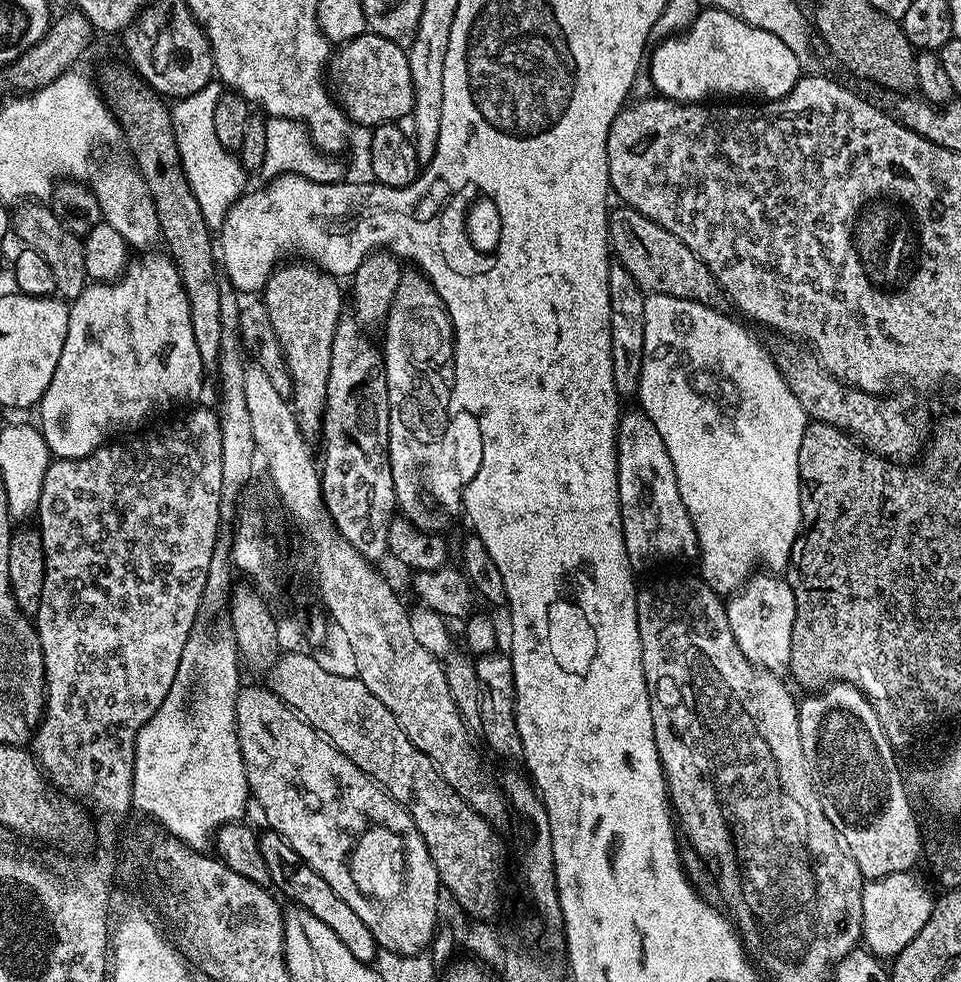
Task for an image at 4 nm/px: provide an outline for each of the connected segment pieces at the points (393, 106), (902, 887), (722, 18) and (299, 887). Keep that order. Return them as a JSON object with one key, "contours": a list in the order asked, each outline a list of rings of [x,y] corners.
{"contours":[[[[367,31],[363,36],[339,45],[326,68],[331,91],[353,125],[391,124],[411,113],[414,86],[410,78],[408,53],[394,42]]],[[[906,871],[867,881],[862,894],[861,937],[867,940],[884,940],[884,952],[894,958],[917,936],[930,918],[935,904],[927,884],[918,872]]],[[[704,8],[697,12],[696,21],[679,37],[677,44],[664,42],[656,53],[651,53],[652,76],[650,84],[657,88],[661,97],[681,102],[704,102],[709,98],[763,98],[765,101],[777,100],[788,93],[801,78],[802,69],[798,58],[790,46],[785,46],[782,38],[774,38],[770,30],[758,30],[742,22],[734,14],[717,8]]],[[[264,830],[264,833],[259,833],[258,839],[262,858],[266,861],[266,870],[270,870],[271,887],[281,897],[284,895],[286,899],[292,900],[288,902],[295,907],[304,908],[310,914],[314,914],[318,922],[326,922],[326,926],[330,926],[330,930],[334,930],[334,934],[342,938],[342,946],[346,946],[346,950],[350,950],[354,958],[358,958],[363,964],[372,964],[378,949],[374,934],[370,934],[366,922],[362,922],[362,918],[358,918],[358,914],[354,914],[354,910],[350,910],[350,906],[346,906],[346,902],[342,902],[342,898],[338,898],[338,894],[330,890],[330,882],[326,882],[322,874],[315,872],[296,853],[294,846],[290,846],[290,842],[286,842],[286,838],[282,838],[278,833]]]]}

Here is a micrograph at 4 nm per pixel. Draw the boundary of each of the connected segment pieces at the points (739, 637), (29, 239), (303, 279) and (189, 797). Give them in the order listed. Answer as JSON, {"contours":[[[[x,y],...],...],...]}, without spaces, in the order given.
{"contours":[[[[776,574],[760,575],[764,576],[753,575],[727,601],[730,628],[734,632],[739,649],[750,663],[768,671],[778,672],[790,662],[796,599],[792,593],[792,585],[787,579],[780,580],[784,578]]],[[[24,202],[20,209],[15,209],[11,217],[10,224],[14,229],[14,236],[17,236],[23,247],[32,248],[42,258],[46,258],[46,263],[50,265],[50,270],[54,273],[56,292],[65,301],[76,300],[84,293],[90,281],[86,274],[86,254],[84,253],[84,242],[79,235],[64,229],[65,221],[52,211],[51,207],[44,202]]],[[[314,266],[277,267],[262,289],[262,299],[270,314],[270,326],[278,334],[284,361],[290,370],[290,403],[300,426],[319,425],[324,419],[326,394],[330,382],[330,358],[336,327],[342,315],[340,288],[328,273]]],[[[183,660],[184,668],[188,668],[188,672],[184,672],[184,680],[180,680],[180,684],[176,684],[176,696],[169,696],[166,694],[166,698],[162,702],[162,706],[158,706],[156,713],[151,716],[146,722],[146,726],[142,726],[142,730],[138,734],[136,739],[136,757],[134,758],[134,778],[132,779],[132,808],[135,811],[145,812],[148,816],[153,816],[157,820],[159,827],[163,831],[168,832],[172,836],[177,836],[180,841],[186,846],[190,846],[196,852],[207,853],[210,848],[210,838],[215,837],[216,830],[220,828],[223,824],[230,824],[233,822],[240,822],[245,819],[244,817],[244,803],[249,803],[250,793],[248,790],[248,779],[246,778],[246,766],[242,762],[242,750],[240,749],[240,739],[236,733],[236,697],[240,695],[240,689],[242,687],[242,681],[240,677],[242,676],[241,665],[238,664],[235,668],[232,668],[232,660]]]]}

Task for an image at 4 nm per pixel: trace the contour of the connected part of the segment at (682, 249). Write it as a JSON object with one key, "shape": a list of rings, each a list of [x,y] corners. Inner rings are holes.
{"shape":[[[619,207],[609,213],[610,248],[645,293],[672,295],[706,306],[712,306],[714,298],[721,297],[720,283],[684,242],[640,212]]]}

